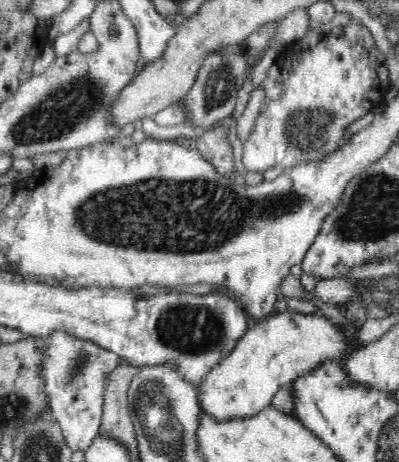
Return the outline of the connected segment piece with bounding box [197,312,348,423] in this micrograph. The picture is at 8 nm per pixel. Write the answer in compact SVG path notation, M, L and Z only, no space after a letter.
M275 313L262 319L260 324L252 326L230 353L220 358L218 364L212 366L199 385L198 399L202 410L219 423L232 419L257 415L271 405L271 400L282 386L292 384L295 377L315 369L324 360L341 361L347 357L348 342L343 338L341 330L327 320L324 315L304 313Z

